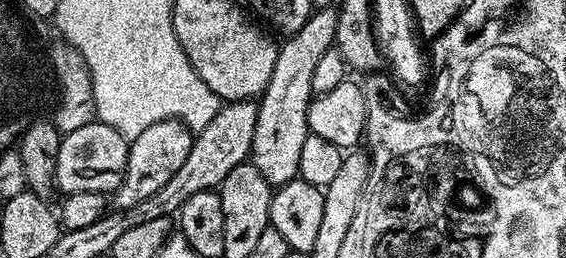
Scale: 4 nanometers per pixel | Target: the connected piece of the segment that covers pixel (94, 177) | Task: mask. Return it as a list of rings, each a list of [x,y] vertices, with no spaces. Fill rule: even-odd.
[[[96,120],[75,128],[75,132],[64,135],[59,144],[59,156],[55,160],[56,189],[62,195],[75,192],[99,192],[112,195],[119,188],[125,174],[129,155],[129,142],[115,128]]]

